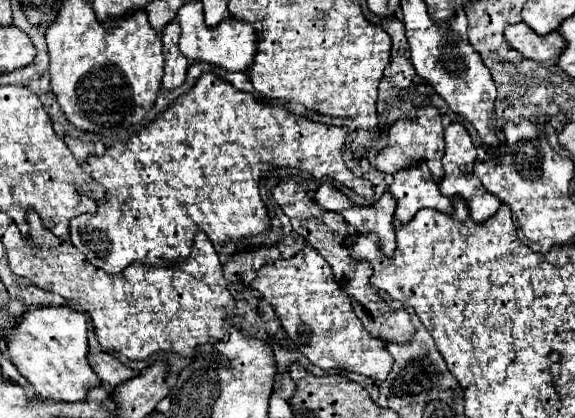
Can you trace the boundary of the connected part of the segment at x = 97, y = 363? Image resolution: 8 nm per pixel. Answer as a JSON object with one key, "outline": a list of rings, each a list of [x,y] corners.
{"outline":[[[89,348],[87,360],[93,372],[109,386],[119,386],[135,376],[135,372],[129,366],[125,366],[123,362],[119,362],[115,356],[111,356],[101,348]]]}

